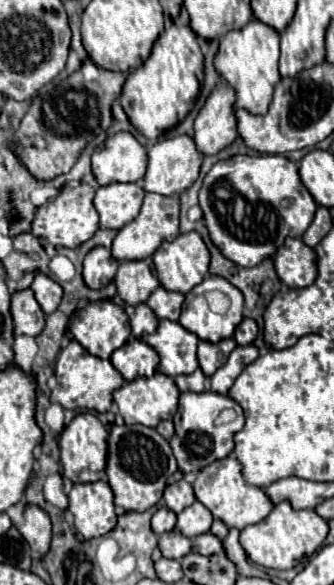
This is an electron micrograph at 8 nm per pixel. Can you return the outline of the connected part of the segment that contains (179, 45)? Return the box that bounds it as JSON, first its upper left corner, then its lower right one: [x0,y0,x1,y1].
[120,27,202,139]

